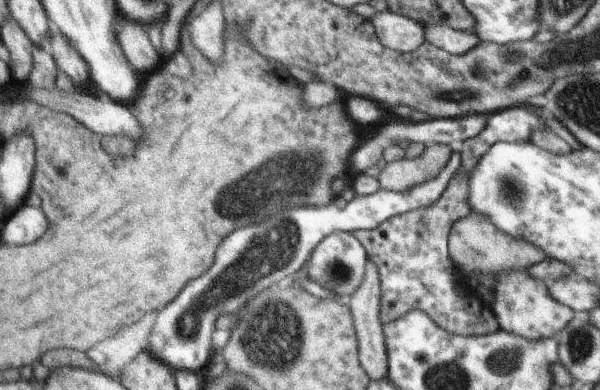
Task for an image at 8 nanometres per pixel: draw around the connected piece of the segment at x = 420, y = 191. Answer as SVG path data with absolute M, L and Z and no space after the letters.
M454 149L437 176L412 186L408 191L380 188L369 196L356 195L345 209L339 209L335 205L293 208L289 212L285 210L267 218L261 224L239 228L239 232L235 232L235 236L231 236L231 240L227 240L227 244L219 248L219 264L215 264L211 272L205 272L203 276L191 280L191 284L183 288L175 304L169 304L167 308L163 308L163 312L157 312L147 351L168 364L174 372L181 369L199 372L215 359L211 334L216 330L215 320L221 314L237 314L272 283L287 282L299 272L314 248L330 234L373 230L392 216L433 204L459 167L460 151Z

